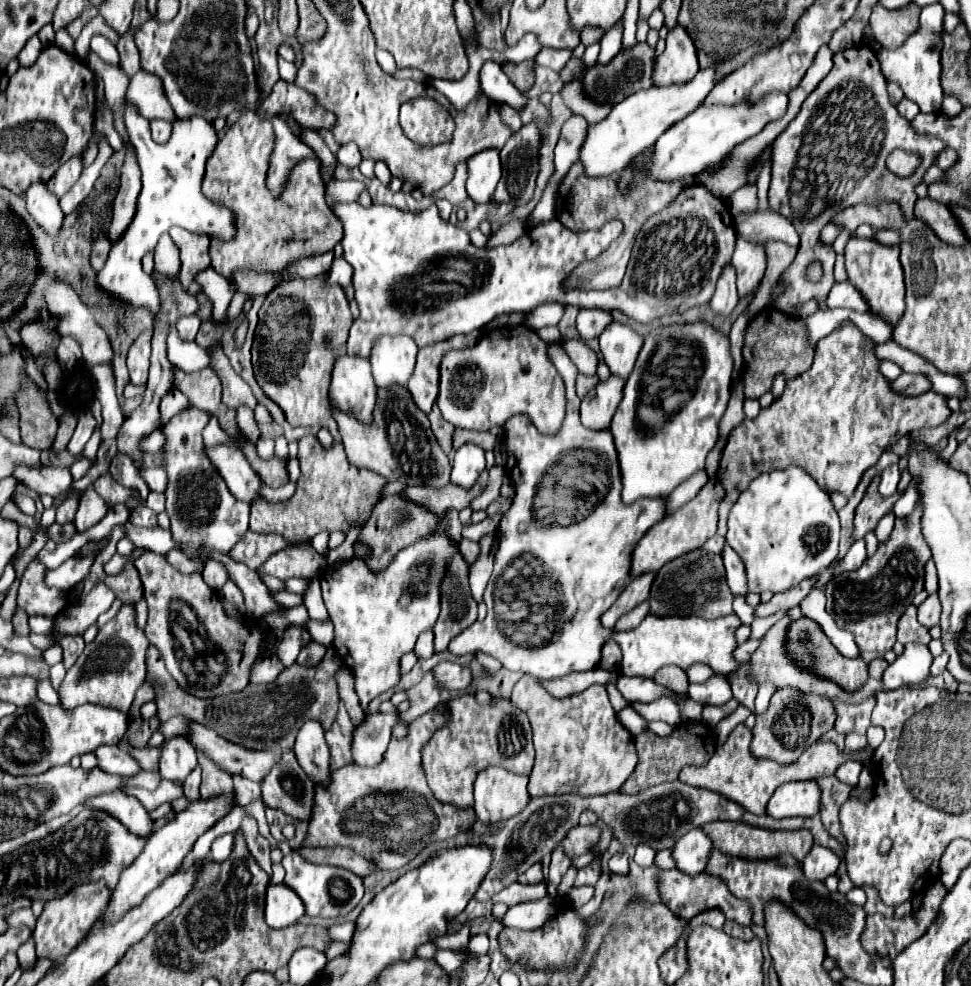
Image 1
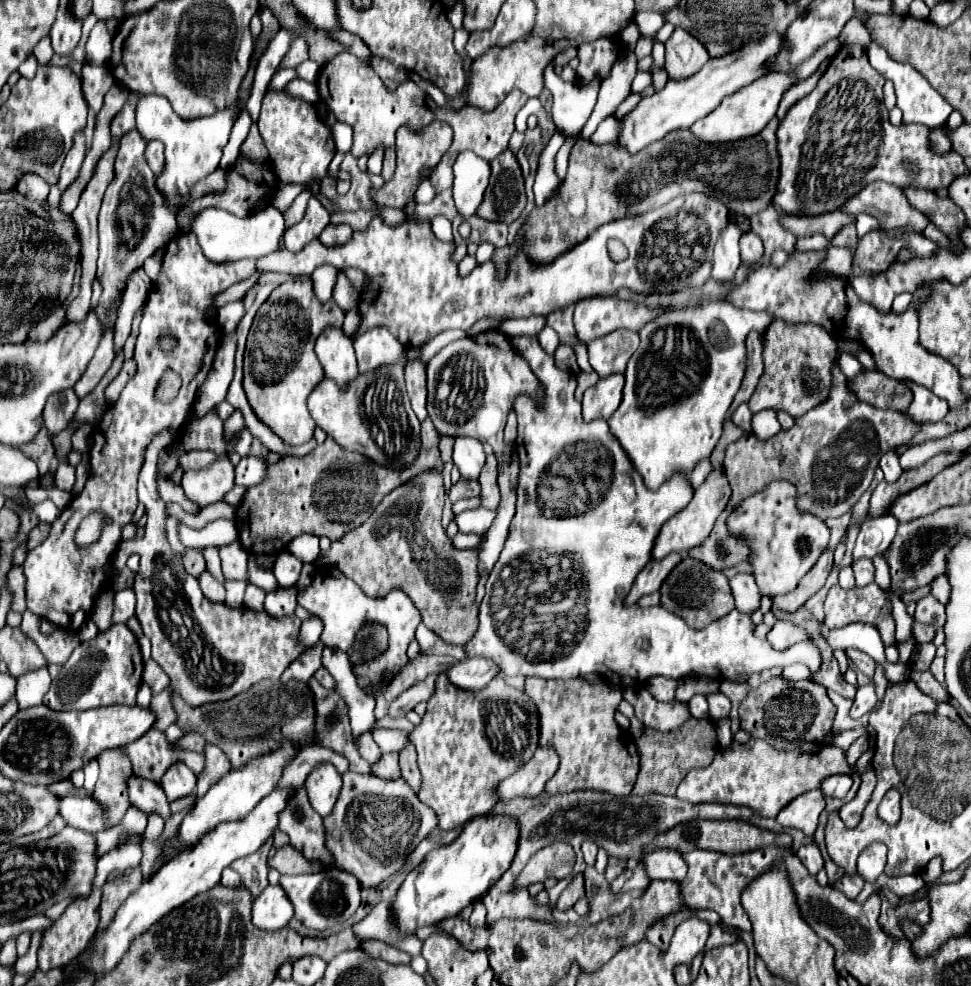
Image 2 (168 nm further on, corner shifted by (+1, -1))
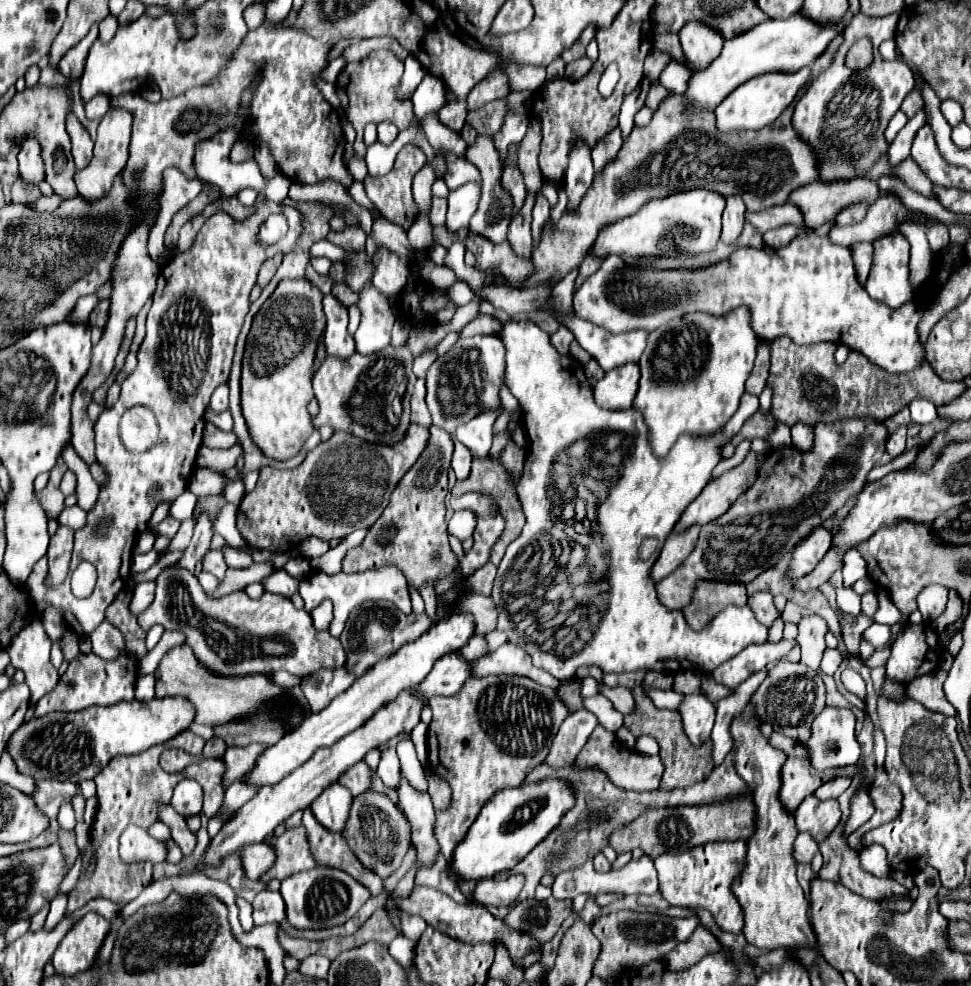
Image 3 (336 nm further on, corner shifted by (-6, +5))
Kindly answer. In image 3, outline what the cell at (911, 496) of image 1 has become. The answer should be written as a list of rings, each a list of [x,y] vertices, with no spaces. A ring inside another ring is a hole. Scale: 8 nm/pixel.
[[[851,549],[845,555],[845,567],[843,567],[844,587],[850,588],[861,577],[867,577],[867,561],[863,561],[863,557],[857,549]]]

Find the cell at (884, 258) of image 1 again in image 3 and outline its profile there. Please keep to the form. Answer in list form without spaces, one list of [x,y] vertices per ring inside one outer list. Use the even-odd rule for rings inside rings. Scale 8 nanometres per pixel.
[[[855,203],[855,205],[845,207],[845,209],[835,217],[835,223],[837,223],[837,225],[853,225],[853,223],[863,221],[865,215],[867,215],[867,203]]]

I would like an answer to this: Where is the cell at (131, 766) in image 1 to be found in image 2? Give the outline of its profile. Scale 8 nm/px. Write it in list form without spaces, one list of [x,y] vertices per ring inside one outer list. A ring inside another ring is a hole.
[[[130,777],[128,779],[128,795],[130,795],[130,803],[136,805],[146,815],[156,813],[164,821],[168,821],[170,805],[168,805],[168,799],[166,799],[166,795],[164,795],[160,785],[148,783],[146,779]]]

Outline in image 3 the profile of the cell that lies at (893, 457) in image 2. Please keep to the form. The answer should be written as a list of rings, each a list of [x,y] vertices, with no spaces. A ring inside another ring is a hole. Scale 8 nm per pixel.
[[[899,427],[895,433],[891,433],[891,437],[887,439],[887,455],[891,459],[899,457],[903,451],[905,451],[905,433],[907,429],[905,427]]]

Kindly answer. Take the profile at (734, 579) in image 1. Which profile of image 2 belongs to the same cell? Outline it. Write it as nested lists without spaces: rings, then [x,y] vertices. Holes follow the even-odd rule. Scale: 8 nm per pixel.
[[[738,573],[732,581],[730,581],[730,587],[732,587],[732,595],[736,599],[736,609],[746,613],[746,615],[752,615],[758,607],[760,607],[760,591],[756,587],[756,581],[752,575],[744,575],[744,573]]]

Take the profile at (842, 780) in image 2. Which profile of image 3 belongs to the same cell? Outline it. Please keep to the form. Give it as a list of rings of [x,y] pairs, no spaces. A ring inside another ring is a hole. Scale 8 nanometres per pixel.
[[[835,777],[835,779],[827,781],[827,783],[823,783],[815,791],[815,797],[819,797],[821,801],[825,801],[825,799],[837,799],[849,785],[851,785],[851,777]]]

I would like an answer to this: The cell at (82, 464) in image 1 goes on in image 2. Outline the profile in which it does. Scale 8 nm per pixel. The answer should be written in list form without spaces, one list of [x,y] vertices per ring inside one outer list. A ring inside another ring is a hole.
[[[60,463],[54,475],[54,485],[62,491],[72,491],[74,485],[74,467],[70,467],[68,463]]]

